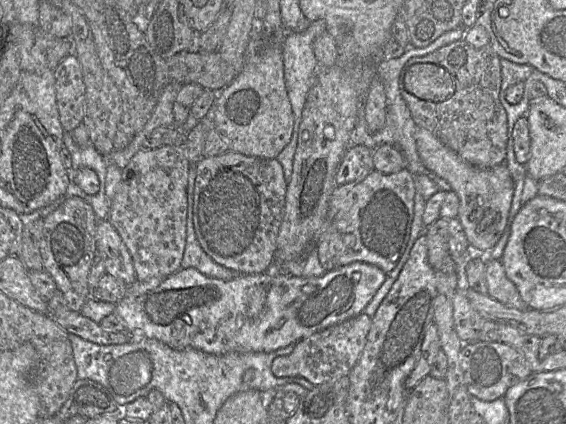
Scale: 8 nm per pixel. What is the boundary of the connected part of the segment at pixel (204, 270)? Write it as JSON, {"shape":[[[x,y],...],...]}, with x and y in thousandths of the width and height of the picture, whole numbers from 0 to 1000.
{"shape":[[[339,472],[339,495],[334,495],[330,505],[329,580],[320,632],[327,634],[341,630],[364,651],[396,663],[410,660],[420,649],[426,649],[378,618],[355,585],[343,540],[341,481],[343,474]]]}

